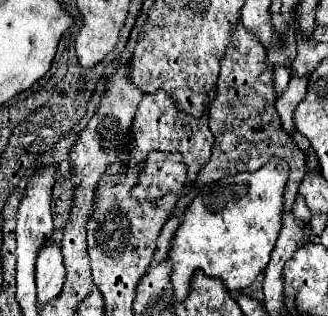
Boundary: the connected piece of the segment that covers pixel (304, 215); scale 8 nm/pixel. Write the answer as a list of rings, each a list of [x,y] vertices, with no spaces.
[[[297,195],[296,197],[292,212],[297,219],[302,221],[308,222],[312,216],[311,211],[307,207],[304,198],[300,195]]]

